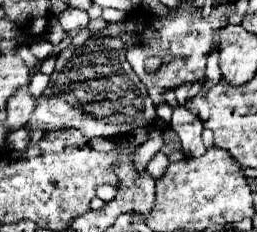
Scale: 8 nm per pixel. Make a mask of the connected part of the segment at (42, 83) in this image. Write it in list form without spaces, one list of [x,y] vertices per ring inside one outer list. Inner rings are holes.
[[[40,70],[34,72],[34,76],[32,76],[32,80],[30,80],[30,86],[28,86],[32,98],[40,98],[42,90],[46,88],[46,82],[48,82],[48,76],[46,76],[46,74],[42,74]]]

